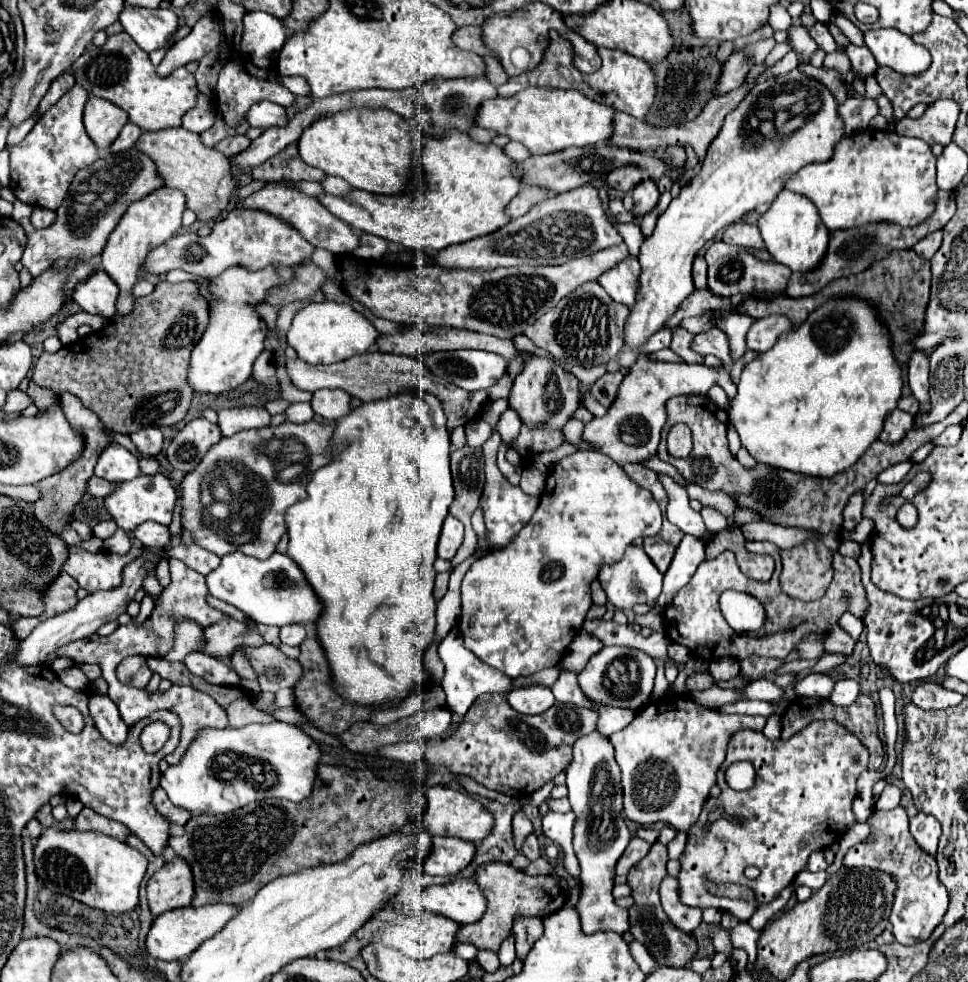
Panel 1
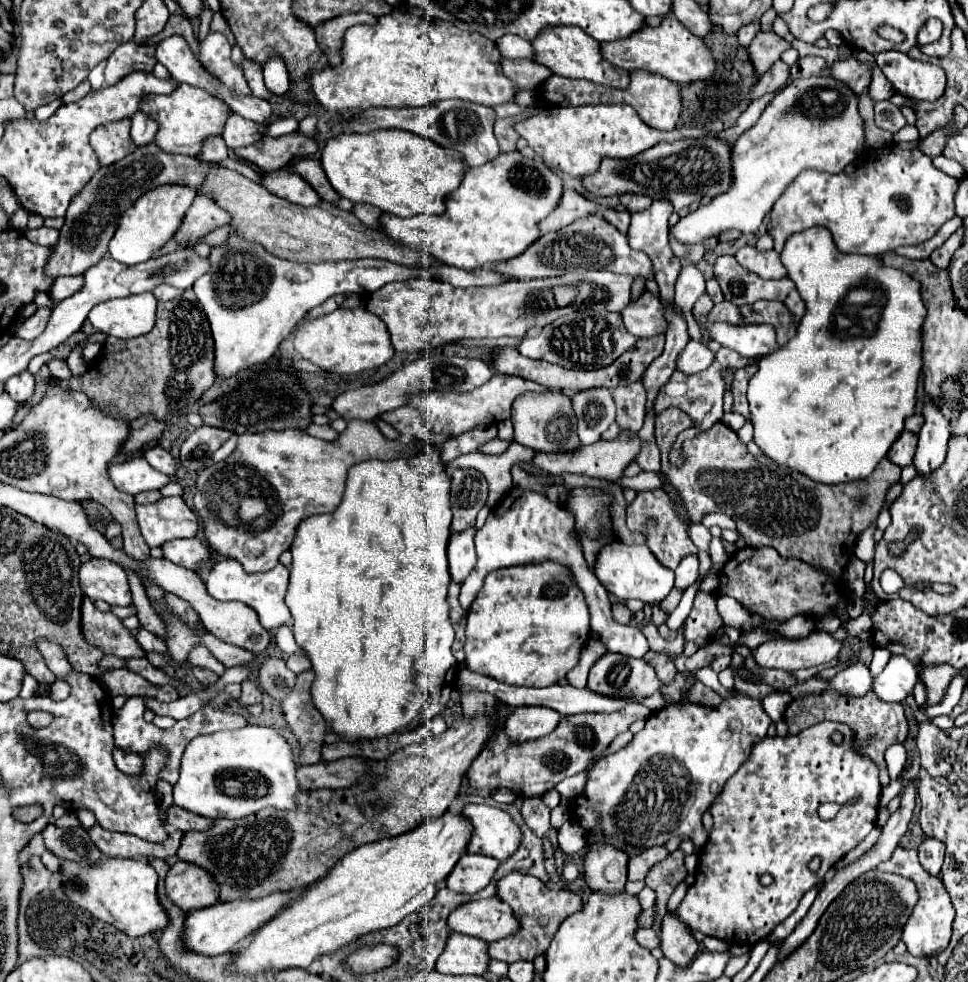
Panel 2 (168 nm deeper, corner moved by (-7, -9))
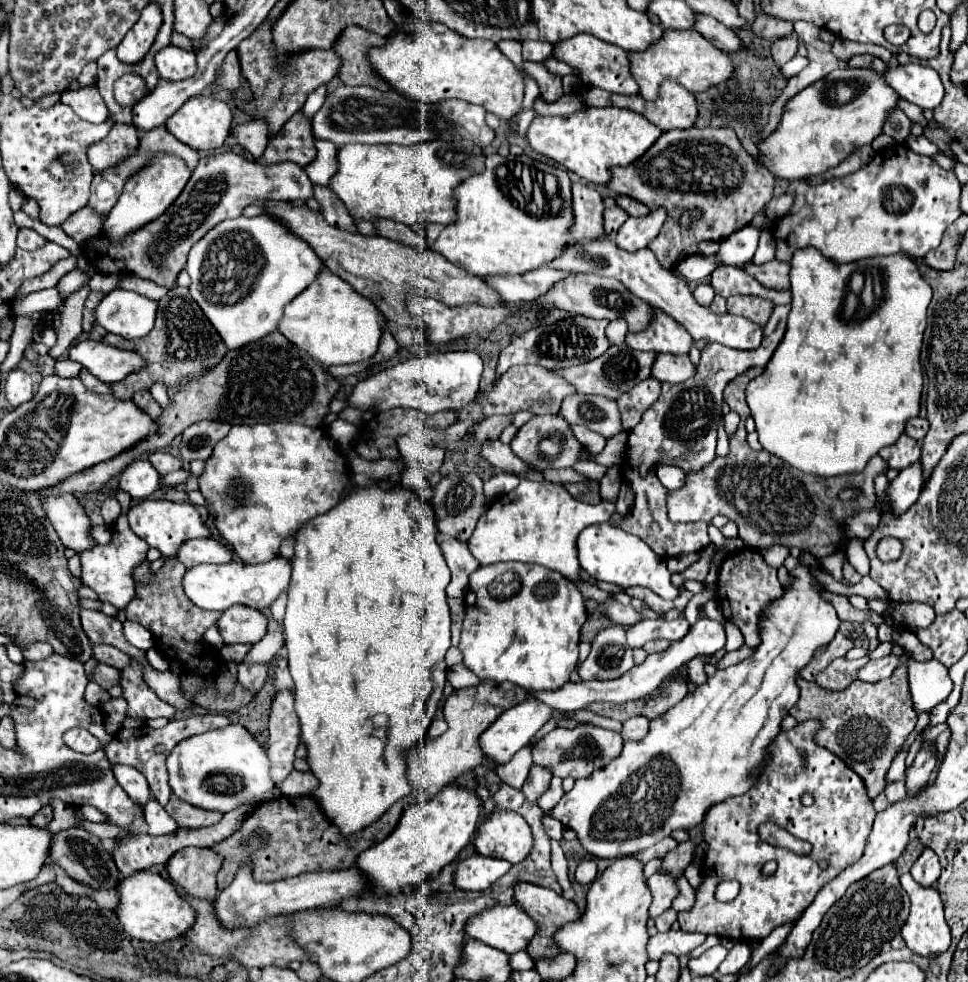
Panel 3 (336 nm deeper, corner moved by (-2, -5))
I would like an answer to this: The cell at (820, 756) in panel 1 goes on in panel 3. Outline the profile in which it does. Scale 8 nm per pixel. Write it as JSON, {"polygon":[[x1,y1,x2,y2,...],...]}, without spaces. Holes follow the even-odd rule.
{"polygon":[[810,719,804,723,798,723,794,729,790,731,782,731,772,743,770,743,770,763,766,763,766,767,762,767,762,773,758,775,756,783,738,797,730,797,722,803,714,803,704,817,704,841,708,845,706,849,706,857,702,861,702,883,696,889,696,903,690,911,682,911,678,913,678,923,682,931,698,931,704,935,718,935,724,939,734,939,734,941,760,941,764,937,768,937,772,933,772,929,780,927,786,921,794,921,806,907,810,901,814,901,816,893,820,891,820,887,824,883,828,883,830,879,834,879,846,865,850,865,852,861,856,861,864,847,866,847,866,839,870,835,870,827,872,821,876,817,876,811,872,807,872,801,868,797,864,779,852,771,840,757,836,757,832,751,820,747,814,741,816,731,820,723],[808,793,814,797,814,805,806,807,802,805,802,795],[766,821,776,823,778,827,786,829,788,833,792,833,794,837,808,841,812,845,812,851,804,857,796,857,794,851,788,851,784,847,774,847,766,841,760,839,758,835,758,827],[766,861,776,861,778,869,774,875,764,877,760,873,762,865],[818,861,826,861,828,867,822,869,818,865],[724,879,736,879,740,883,740,893,736,899,732,901,718,901,714,897,716,887,724,881]]}

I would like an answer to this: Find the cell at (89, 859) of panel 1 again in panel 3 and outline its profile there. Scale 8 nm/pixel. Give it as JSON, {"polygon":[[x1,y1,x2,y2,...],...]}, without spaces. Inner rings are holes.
{"polygon":[[138,871,136,875,120,879,116,885,116,893,118,893,116,917,124,927,124,931,134,939,164,943,168,939,184,935,194,923,192,907,176,893,170,881,162,879,154,871]]}

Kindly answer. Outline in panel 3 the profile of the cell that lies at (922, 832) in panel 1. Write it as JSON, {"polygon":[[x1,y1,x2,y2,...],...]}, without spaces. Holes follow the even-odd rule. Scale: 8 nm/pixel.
{"polygon":[[926,847,924,853,922,853,922,855,916,859,916,863,912,865,910,873,912,873,912,877,914,877,920,885,924,885,924,887,934,885,936,879,938,879,938,875,940,875,938,855,936,855,930,847]]}

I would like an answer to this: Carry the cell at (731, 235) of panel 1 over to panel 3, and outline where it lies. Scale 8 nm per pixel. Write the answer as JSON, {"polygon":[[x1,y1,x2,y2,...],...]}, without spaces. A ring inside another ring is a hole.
{"polygon":[[772,259,764,265,756,265,756,263,746,263,742,267,748,275,752,275,754,279,758,279,764,287,772,287,772,289,788,289,790,287,790,265,782,263,778,259]]}

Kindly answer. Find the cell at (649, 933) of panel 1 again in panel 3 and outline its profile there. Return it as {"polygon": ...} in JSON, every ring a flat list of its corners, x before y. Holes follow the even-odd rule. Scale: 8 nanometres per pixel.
{"polygon":[[684,841,662,859,662,867,658,871,660,873,668,873,674,879,678,879,684,873,686,865,692,861,692,857,694,857,694,843,692,841]]}

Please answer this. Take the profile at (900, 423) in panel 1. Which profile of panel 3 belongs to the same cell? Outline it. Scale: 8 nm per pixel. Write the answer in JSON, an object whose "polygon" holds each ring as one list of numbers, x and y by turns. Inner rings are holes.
{"polygon":[[902,435,902,439,898,439,894,445,884,447,880,451,880,457,886,459,892,469,900,471,900,469,904,469,910,463,914,463,914,461,920,459,920,445,912,437]]}

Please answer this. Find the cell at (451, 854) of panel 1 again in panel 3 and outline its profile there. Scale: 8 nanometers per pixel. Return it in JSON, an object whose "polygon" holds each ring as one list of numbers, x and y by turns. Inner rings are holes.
{"polygon":[[472,855,456,861,454,885,462,891,486,891,496,879,500,879,512,865,504,859]]}

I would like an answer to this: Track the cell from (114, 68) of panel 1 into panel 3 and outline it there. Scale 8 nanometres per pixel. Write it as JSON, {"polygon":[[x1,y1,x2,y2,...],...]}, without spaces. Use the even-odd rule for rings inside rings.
{"polygon":[[196,95,190,97,168,121,166,121,166,129,182,143,186,143,188,147,196,149,196,151,212,151,216,147,220,147,226,137,230,135,230,127,232,127,232,113,230,107,226,103,218,103,214,97,208,95]]}

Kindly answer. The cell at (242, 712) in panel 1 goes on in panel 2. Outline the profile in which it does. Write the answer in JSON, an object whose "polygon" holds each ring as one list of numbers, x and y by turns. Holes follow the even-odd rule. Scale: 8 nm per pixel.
{"polygon":[[243,681,241,683,241,697,239,697,239,703,243,707,247,705,253,705,253,703,261,703,261,689,257,687,255,681]]}

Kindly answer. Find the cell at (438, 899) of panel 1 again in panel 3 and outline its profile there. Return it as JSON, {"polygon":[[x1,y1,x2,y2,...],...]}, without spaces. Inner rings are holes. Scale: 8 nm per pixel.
{"polygon":[[516,905,486,907,466,921,466,935,488,943,504,953,522,951,538,925]]}

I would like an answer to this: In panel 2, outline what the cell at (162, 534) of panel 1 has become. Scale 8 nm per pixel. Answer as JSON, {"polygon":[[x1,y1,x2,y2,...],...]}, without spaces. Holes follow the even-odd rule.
{"polygon":[[175,539,165,543,163,557,175,565,181,565,191,571,199,571,213,559,213,551,205,541,199,539]]}

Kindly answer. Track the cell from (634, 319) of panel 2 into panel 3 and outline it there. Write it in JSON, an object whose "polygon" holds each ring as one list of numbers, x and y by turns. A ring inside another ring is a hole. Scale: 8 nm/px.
{"polygon":[[656,309,652,311,652,319,644,331,628,331,626,343,640,351,656,351,656,353,688,353,692,345,690,333,670,315]]}

